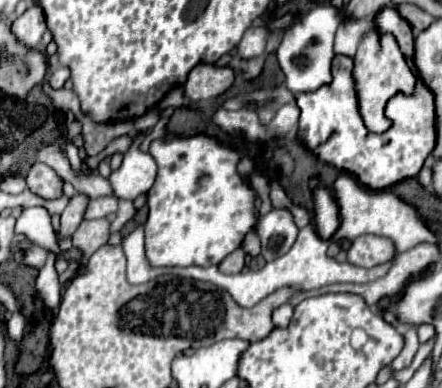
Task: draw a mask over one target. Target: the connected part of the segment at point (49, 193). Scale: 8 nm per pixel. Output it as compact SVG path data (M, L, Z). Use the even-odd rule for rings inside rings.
M35 162L27 172L27 186L37 196L57 198L57 196L61 196L63 180L47 164Z

